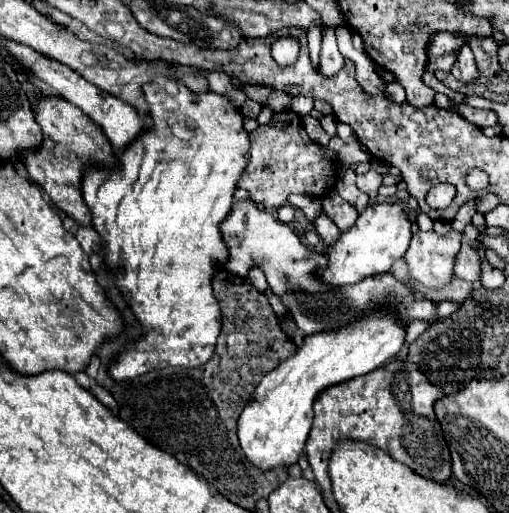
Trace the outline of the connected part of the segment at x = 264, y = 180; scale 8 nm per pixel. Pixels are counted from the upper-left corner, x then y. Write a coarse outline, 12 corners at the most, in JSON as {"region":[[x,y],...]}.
{"region":[[275,112],[253,130],[239,180],[253,202],[279,208],[293,192],[321,198],[335,164],[301,116]]}

